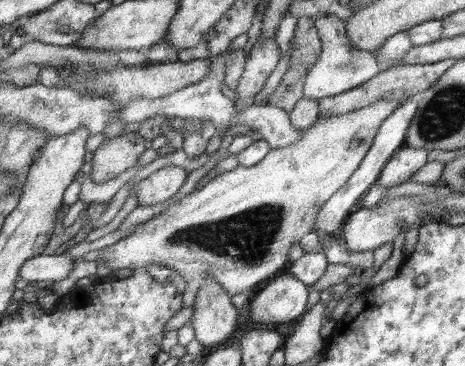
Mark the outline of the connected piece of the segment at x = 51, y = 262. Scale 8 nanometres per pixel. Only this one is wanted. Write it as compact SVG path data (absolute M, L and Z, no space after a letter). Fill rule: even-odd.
M48 253L27 261L22 267L22 278L27 282L58 282L69 277L69 273L73 271L74 267L75 261L72 261L65 254L57 256Z

